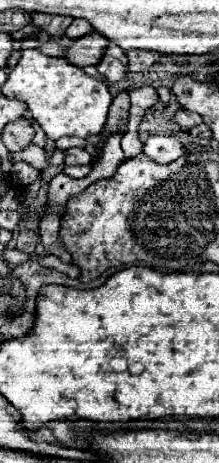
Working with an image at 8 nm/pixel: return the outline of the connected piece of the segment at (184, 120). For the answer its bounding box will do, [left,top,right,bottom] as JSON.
[175,110,201,130]

